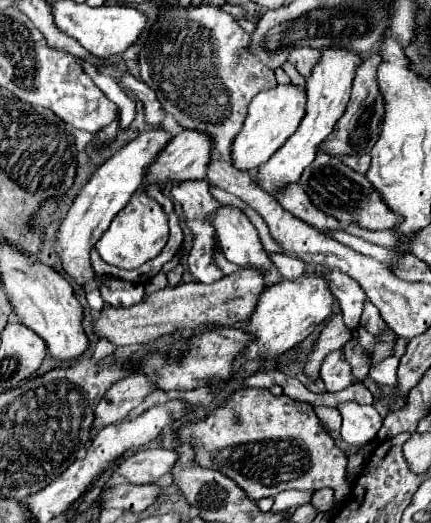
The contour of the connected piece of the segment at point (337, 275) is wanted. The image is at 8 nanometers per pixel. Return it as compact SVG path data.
M317 265L317 267L309 267L307 273L325 275L331 281L333 295L339 299L339 305L343 311L343 321L351 331L355 331L359 327L363 305L367 299L367 295L363 293L363 287L355 279L341 273L339 269L327 269L327 267Z

